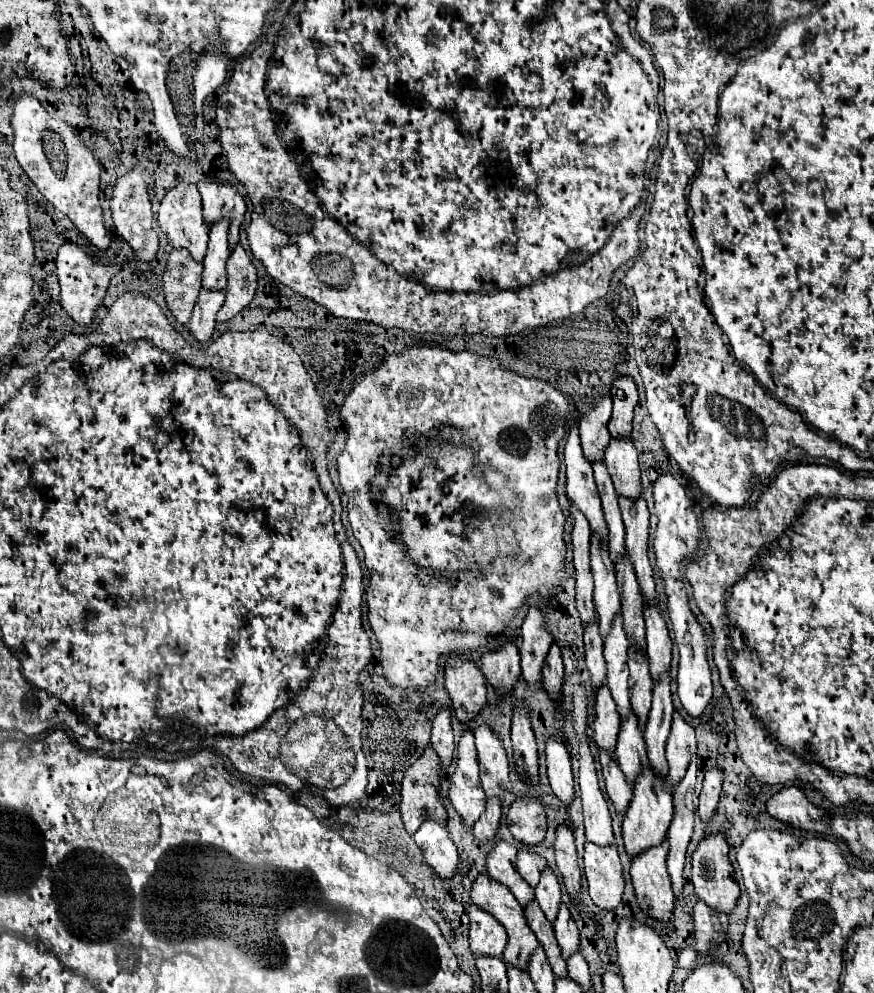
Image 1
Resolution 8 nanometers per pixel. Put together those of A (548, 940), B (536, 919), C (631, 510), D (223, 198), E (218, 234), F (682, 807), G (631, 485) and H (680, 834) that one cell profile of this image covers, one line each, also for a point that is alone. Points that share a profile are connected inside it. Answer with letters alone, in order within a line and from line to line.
A B
C
D
E
F H
G

